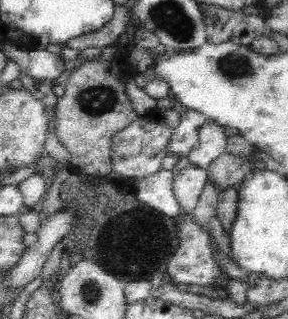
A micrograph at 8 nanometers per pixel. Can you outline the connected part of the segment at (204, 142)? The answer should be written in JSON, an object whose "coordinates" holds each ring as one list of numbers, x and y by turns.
{"coordinates":[[208,119,201,129,201,137,199,137,197,145,186,157,189,165,207,169,214,159,226,153,227,141,228,137,224,128,212,119]]}

